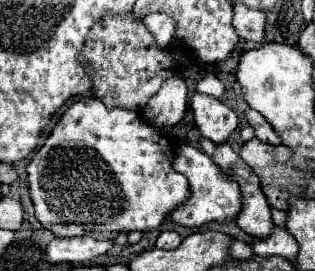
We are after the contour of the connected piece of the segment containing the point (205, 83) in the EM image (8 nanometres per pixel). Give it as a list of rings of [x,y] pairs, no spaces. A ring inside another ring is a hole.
[[[208,74],[206,78],[202,78],[196,86],[196,92],[200,94],[210,94],[214,98],[220,98],[220,94],[224,94],[224,84],[214,76],[214,74]],[[222,88],[222,90],[220,90]]]

